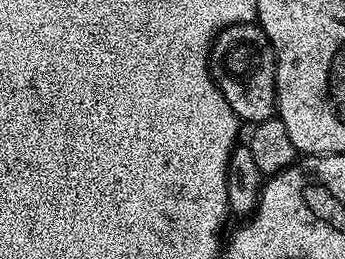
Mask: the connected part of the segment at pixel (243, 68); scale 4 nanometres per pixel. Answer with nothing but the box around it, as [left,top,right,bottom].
[210,24,277,122]

